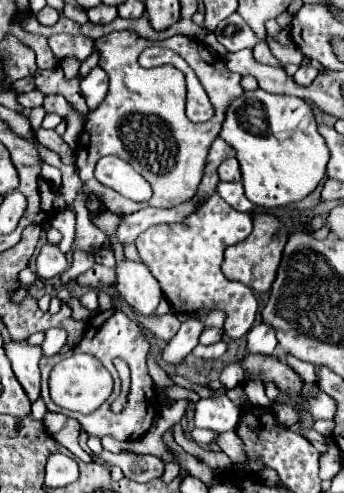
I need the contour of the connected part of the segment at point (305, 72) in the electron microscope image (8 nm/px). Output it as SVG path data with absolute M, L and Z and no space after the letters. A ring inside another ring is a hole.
M303 63L303 65L297 69L297 73L293 75L293 79L295 79L295 83L309 85L309 83L313 83L315 75L317 75L317 69L315 69L315 67L311 67L309 63Z

